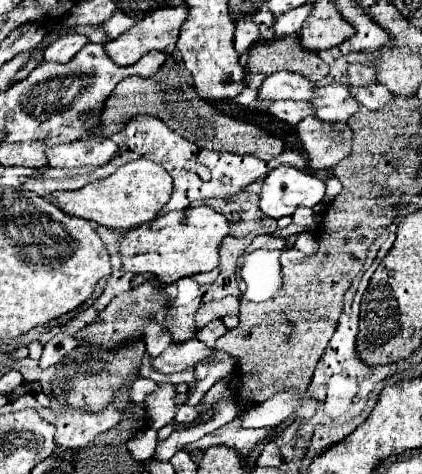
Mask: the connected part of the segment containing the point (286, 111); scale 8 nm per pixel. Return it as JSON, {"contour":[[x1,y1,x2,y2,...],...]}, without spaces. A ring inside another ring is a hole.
{"contour":[[286,100,286,102,272,102,270,108,268,108,268,112,274,118,278,118,278,120,294,126,300,120,304,120,306,116,312,114,312,106,310,106,310,102,292,102,292,100]]}

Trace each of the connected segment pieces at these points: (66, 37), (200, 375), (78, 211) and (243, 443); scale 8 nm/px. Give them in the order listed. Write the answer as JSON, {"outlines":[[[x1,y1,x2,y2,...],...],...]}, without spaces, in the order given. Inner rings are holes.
{"outlines":[[[68,32,62,34,58,40,54,40,46,50,44,50,44,60,46,62,58,62,58,64,66,64,68,60,72,60,76,56,76,52,88,44,88,38,76,32]],[[214,350,212,352,212,360,208,360,206,364,198,364,196,366,196,370,194,370,196,380,188,388,188,398,186,398,184,404,194,406,218,380,224,380,230,372,234,372,234,368,236,368,236,360,234,358,230,358,222,350]],[[132,160,120,166,108,178,90,182,84,188,68,190,68,192,54,192,50,202,60,206,70,216,86,218,86,220,92,220,100,226,114,228,114,230,130,230,144,222,154,220,164,208,164,204,170,200,172,188,174,188,172,178,160,164,150,162,150,160]],[[232,420,230,424,216,428,214,432,206,434,200,438,200,448,210,448,210,446,228,446,232,450,242,452,244,456,248,456,258,442,266,440,270,436,270,430,244,430,240,428,240,420]]]}

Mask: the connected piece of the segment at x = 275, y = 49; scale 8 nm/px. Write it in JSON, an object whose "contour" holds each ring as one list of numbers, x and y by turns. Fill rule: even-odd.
{"contour":[[284,36,280,40,254,46,248,56,248,70,262,72,266,76,286,70,302,74,310,82,320,82,328,74,328,64,322,62,314,52,292,50,292,36]]}

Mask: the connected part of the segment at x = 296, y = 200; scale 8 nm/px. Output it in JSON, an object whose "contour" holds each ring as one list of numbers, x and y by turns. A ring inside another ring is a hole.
{"contour":[[280,166,274,172,268,174,268,178,262,184,262,192,260,192,260,210,278,220,282,216,292,216,296,208,314,208,324,196,324,182,312,174,306,174,304,170,298,168,290,168,290,166]]}

